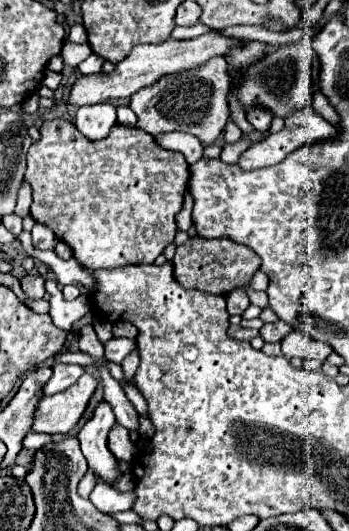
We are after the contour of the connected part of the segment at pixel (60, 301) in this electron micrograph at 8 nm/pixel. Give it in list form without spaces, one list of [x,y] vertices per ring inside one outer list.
[[[46,280],[45,290],[51,294],[49,316],[53,318],[53,324],[65,332],[71,332],[71,324],[81,320],[91,310],[91,302],[87,296],[79,296],[71,302],[65,300],[61,289],[58,287],[58,282],[55,280]]]

